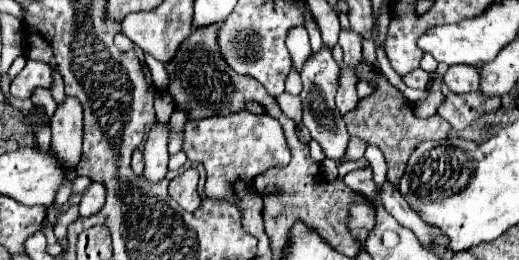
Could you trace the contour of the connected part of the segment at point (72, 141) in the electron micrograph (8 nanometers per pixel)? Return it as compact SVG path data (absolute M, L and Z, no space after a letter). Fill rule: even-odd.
M66 96L62 104L58 104L50 128L52 128L52 150L54 156L62 160L70 170L78 164L82 154L82 136L84 136L84 114L82 104L74 100L74 96Z

